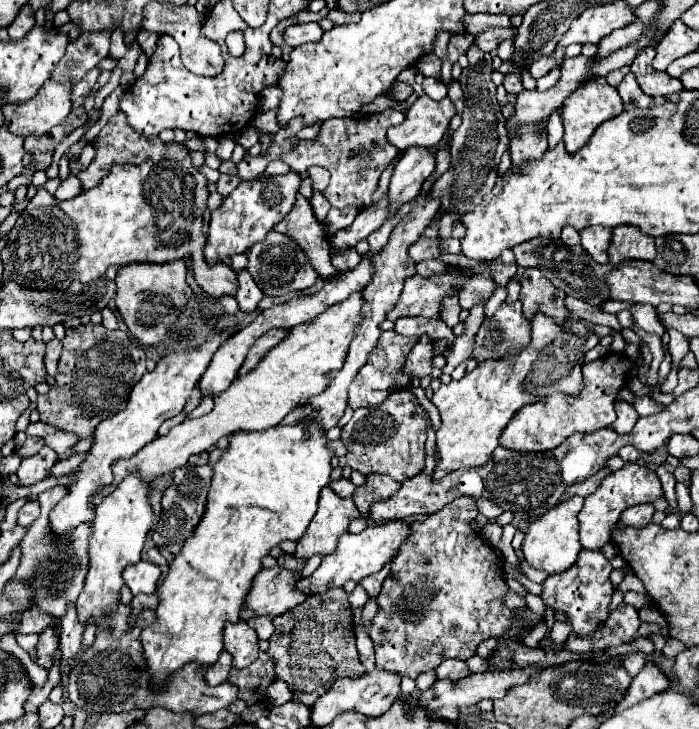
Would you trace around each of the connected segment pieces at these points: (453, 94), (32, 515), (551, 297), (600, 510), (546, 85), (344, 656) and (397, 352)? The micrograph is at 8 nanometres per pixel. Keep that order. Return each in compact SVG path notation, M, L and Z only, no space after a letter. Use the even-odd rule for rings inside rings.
M457 80L449 86L449 94L447 94L447 96L449 96L451 102L455 104L457 114L461 114L461 112L463 112L463 92L461 92L461 86L457 84Z
M33 500L33 502L27 502L27 504L19 510L19 520L17 520L17 524L23 526L23 528L27 528L37 516L39 516L39 504L37 504L35 500Z
M527 268L521 276L521 296L523 304L523 316L527 320L533 320L537 312L543 312L545 316L551 316L557 320L557 324L565 324L569 320L569 310L565 308L565 292L555 288L539 268Z
M627 462L621 470L609 474L595 494L585 498L585 504L579 512L579 532L581 532L581 546L585 550L601 550L611 540L611 528L617 524L621 512L629 506L653 502L663 494L661 482L653 470L641 464Z
M555 68L555 70L551 70L549 74L545 74L543 78L539 78L539 80L537 80L537 90L541 90L541 92L549 90L551 86L555 86L555 84L557 84L559 76L561 76L561 72L559 72L557 68Z
M331 588L325 596L309 596L305 604L277 616L273 624L275 632L269 638L267 652L275 662L275 678L289 684L293 700L299 700L311 708L337 678L357 678L365 672L355 646L349 596L343 588Z
M395 330L383 332L381 340L377 342L377 348L375 348L373 356L369 356L367 364L357 372L357 376L353 378L353 382L349 386L349 404L353 408L375 406L375 404L381 404L389 396L391 388L407 386L409 384L409 376L403 374L403 362L405 362L405 356L409 354L409 350L413 348L413 344L415 344L413 338L401 336Z

